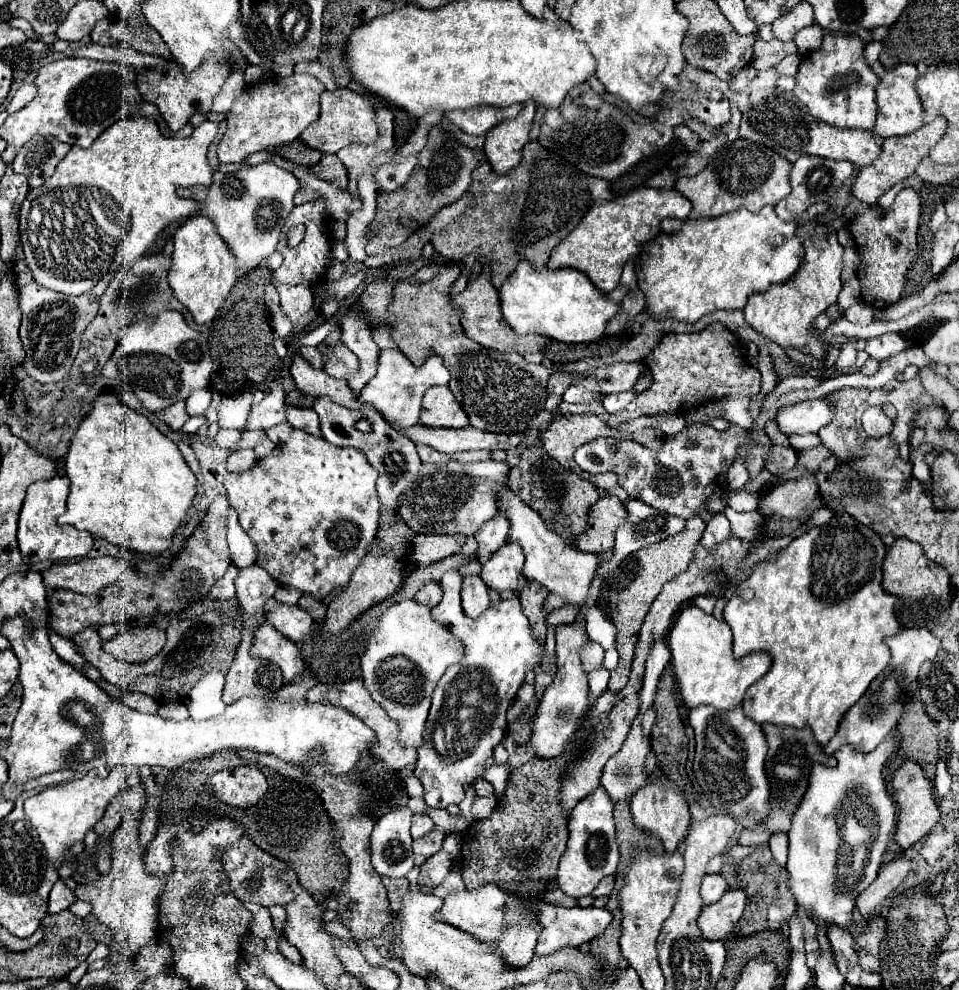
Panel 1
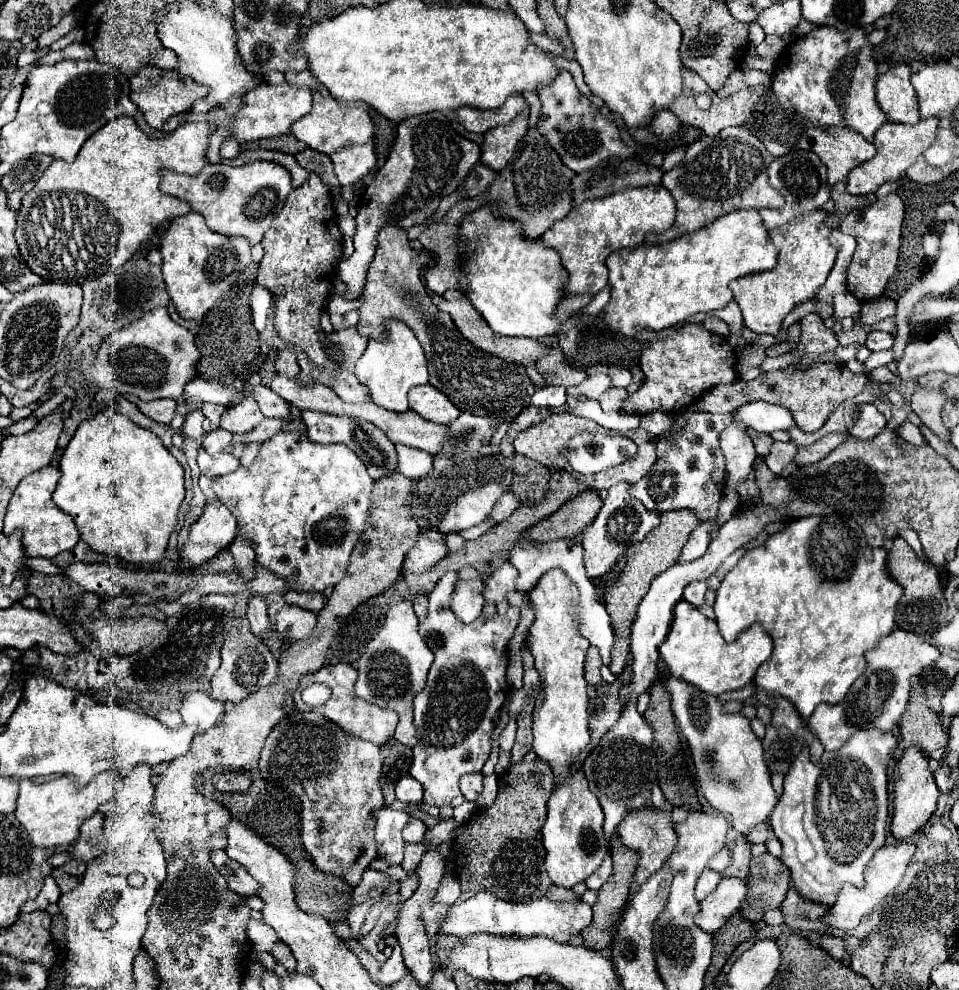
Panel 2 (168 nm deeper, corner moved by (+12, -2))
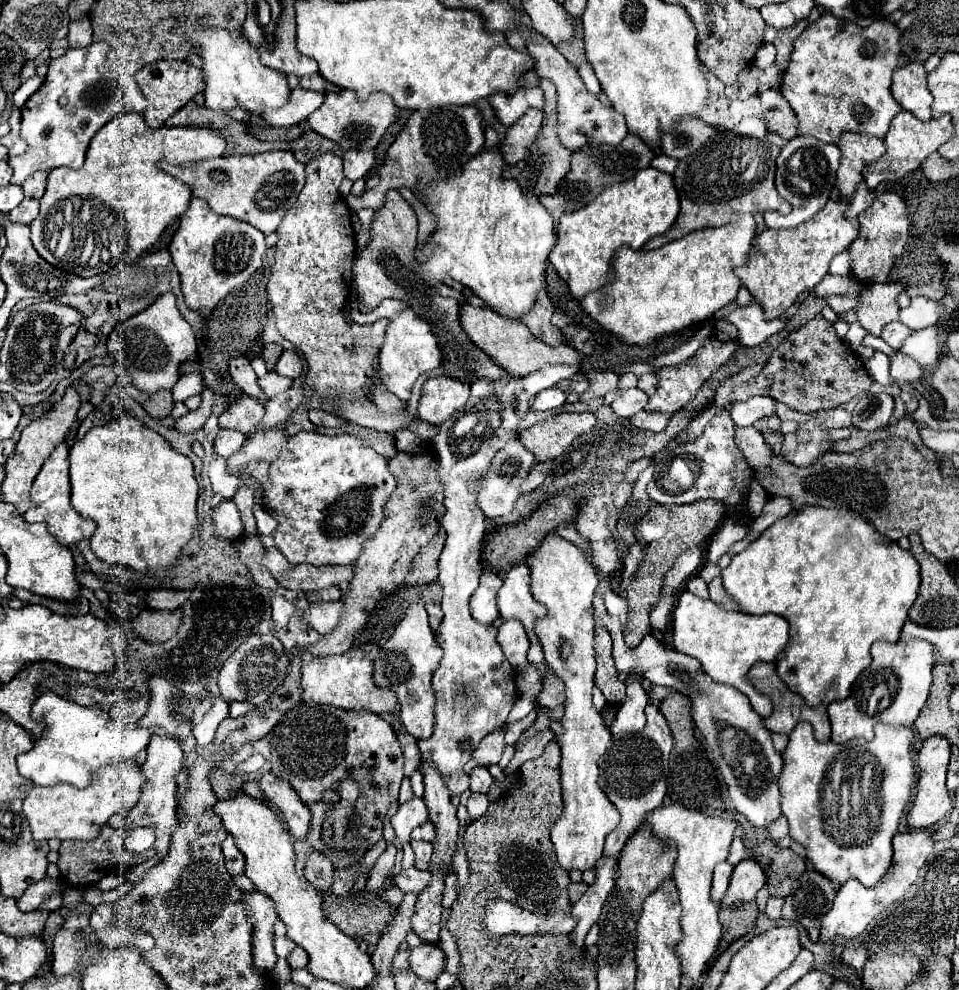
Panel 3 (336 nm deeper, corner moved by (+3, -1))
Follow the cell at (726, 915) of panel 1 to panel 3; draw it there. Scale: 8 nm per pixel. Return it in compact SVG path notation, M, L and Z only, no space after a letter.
M743 859L735 865L729 889L721 901L721 907L735 907L747 901L755 901L757 891L765 885L765 871L753 859Z

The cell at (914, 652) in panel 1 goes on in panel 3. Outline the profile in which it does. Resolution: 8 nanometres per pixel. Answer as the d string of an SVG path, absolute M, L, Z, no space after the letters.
M909 639L905 643L877 641L873 643L871 657L871 665L853 683L851 695L827 707L827 715L831 721L831 739L835 743L845 743L855 737L865 737L867 741L871 741L875 723L911 727L927 701L933 667L931 643L925 643L921 639Z

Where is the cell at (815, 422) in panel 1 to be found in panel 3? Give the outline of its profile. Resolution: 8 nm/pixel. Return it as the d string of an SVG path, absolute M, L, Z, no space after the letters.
M751 397L747 401L733 401L729 405L729 415L733 423L739 427L749 427L757 419L773 413L775 413L775 405L771 397Z

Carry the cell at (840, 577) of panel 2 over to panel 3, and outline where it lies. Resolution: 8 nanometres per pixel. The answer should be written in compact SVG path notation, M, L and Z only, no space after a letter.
M805 505L801 507L799 511L791 511L787 517L775 521L769 529L765 529L761 533L759 539L755 539L753 543L749 543L749 547L737 555L733 555L729 567L725 567L721 571L721 577L723 577L723 585L725 589L729 591L729 595L735 597L735 601L739 603L741 611L743 613L777 613L781 617L785 617L791 625L791 631L789 631L789 641L783 649L783 653L777 655L777 675L783 679L783 683L787 683L789 687L793 687L795 693L799 693L807 705L815 707L815 705L829 705L833 701L839 701L839 699L845 699L851 691L851 685L855 683L857 675L869 667L871 663L871 645L879 639L883 641L897 641L899 639L899 631L903 627L903 623L907 621L907 613L909 613L909 607L915 603L917 599L917 591L919 591L919 583L921 583L921 577L919 577L919 563L913 559L913 555L901 547L897 547L895 541L887 539L885 535L881 535L867 519L861 519L861 517L853 517L853 513L847 509L847 507L839 507L839 509L825 509L825 507L813 507L813 505Z

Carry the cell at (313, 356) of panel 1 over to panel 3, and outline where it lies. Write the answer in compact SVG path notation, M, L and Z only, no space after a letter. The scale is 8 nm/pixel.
M283 351L283 355L279 357L277 365L275 365L275 371L283 377L289 377L289 379L297 379L303 371L303 365L301 365L301 359L295 351Z

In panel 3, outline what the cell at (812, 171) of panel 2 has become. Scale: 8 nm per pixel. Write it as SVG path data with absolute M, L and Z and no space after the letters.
M795 137L791 139L777 157L777 171L775 171L775 187L777 193L787 199L793 207L789 215L781 215L775 211L765 213L765 225L769 229L789 229L805 223L811 219L817 211L823 209L823 205L829 201L829 193L835 185L835 173L839 167L841 151L837 145L823 143L815 137Z

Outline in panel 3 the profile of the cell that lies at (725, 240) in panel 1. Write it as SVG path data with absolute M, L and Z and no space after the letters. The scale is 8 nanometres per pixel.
M743 215L723 227L693 231L655 251L621 247L613 259L615 279L607 287L587 293L581 305L591 319L625 343L647 345L657 337L699 323L735 301L741 281L733 269L745 263L753 237L755 219Z

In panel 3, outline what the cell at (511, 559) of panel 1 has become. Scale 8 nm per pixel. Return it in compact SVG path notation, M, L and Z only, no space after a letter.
M519 563L515 565L503 581L503 587L497 595L497 605L501 617L507 619L519 619L527 631L533 631L533 623L541 617L545 617L545 605L533 599L529 589L529 567Z

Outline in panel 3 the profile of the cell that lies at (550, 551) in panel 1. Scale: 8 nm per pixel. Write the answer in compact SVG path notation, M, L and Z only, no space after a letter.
M605 615L601 617L601 623L613 637L613 659L615 667L621 673L641 671L641 677L651 681L653 685L675 687L679 693L685 693L691 699L693 721L709 743L713 761L725 777L727 791L735 809L745 815L755 827L767 827L769 823L773 823L781 815L777 779L783 759L775 751L771 743L771 733L765 729L763 719L749 705L749 699L735 687L713 681L709 675L705 675L701 663L697 663L695 657L665 647L653 635L647 635L643 639L643 651L635 651L625 645L623 629L617 617Z

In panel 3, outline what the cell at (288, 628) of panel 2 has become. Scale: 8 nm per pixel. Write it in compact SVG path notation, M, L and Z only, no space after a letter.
M343 601L311 603L305 615L305 623L309 623L321 635L327 635L337 627L341 613L343 613Z

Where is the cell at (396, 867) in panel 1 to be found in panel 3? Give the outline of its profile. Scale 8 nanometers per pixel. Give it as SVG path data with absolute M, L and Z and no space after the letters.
M413 797L411 801L399 805L397 813L391 817L391 825L393 825L393 829L395 829L397 839L399 839L401 843L405 843L405 841L411 841L411 831L413 831L417 825L425 823L427 819L429 819L429 811L427 811L423 799Z

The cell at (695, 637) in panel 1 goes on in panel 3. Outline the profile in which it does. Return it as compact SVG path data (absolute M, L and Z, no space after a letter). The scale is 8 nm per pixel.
M683 591L673 609L673 645L677 651L701 661L707 675L717 683L733 685L747 697L753 685L747 681L747 671L757 661L775 661L789 641L789 623L773 613L749 615L743 611L729 611L711 599L701 599Z

